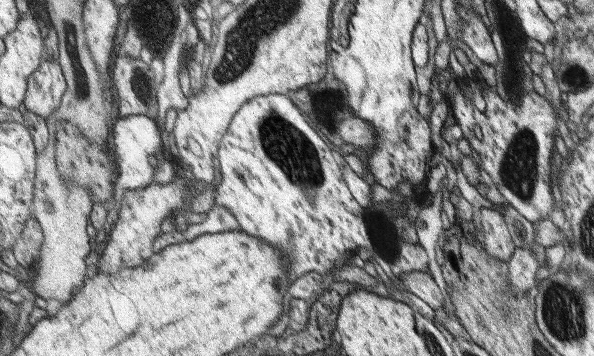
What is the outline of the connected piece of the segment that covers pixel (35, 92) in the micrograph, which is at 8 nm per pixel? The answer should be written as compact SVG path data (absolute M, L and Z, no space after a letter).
M45 56L41 60L41 68L29 79L24 104L28 110L47 120L61 106L66 92L67 80L61 64L49 61Z

